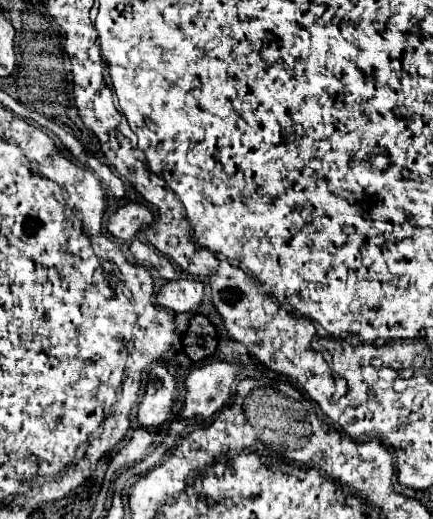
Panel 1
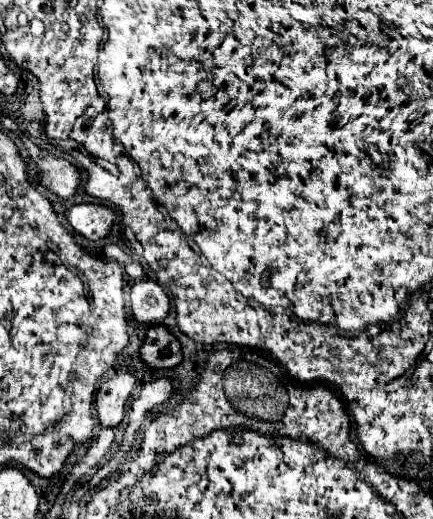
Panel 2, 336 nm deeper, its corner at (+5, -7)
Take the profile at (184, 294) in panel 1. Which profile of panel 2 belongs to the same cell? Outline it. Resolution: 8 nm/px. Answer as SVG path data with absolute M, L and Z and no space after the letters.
M138 280L130 288L132 318L140 324L154 324L166 318L170 298L164 288L154 280Z

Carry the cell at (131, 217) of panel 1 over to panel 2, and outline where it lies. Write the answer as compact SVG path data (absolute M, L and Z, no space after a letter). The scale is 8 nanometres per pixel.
M76 204L64 212L70 226L90 242L108 236L116 214L102 204Z

